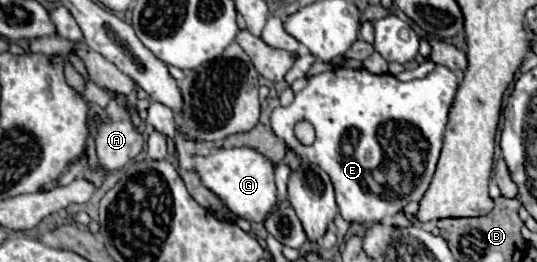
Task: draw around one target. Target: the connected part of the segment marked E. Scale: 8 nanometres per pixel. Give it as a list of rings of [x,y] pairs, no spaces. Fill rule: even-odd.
[[[436,66],[432,74],[412,82],[400,82],[392,74],[370,74],[364,68],[332,68],[310,78],[308,86],[296,92],[290,106],[276,107],[270,122],[274,134],[282,138],[288,148],[328,172],[336,188],[336,204],[344,220],[360,224],[380,222],[400,212],[408,202],[422,200],[426,194],[440,158],[448,112],[450,104],[454,104],[456,90],[458,78],[446,66]],[[300,120],[308,120],[316,130],[316,140],[310,146],[300,144],[294,136],[294,124]]]

